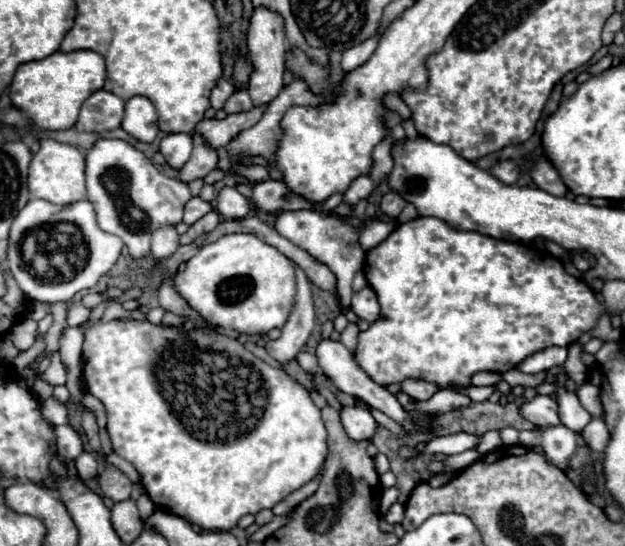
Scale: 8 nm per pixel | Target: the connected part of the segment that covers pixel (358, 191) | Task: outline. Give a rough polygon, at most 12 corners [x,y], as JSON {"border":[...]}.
{"border":[[360,175],[344,193],[344,201],[354,205],[372,193],[372,179]]}

